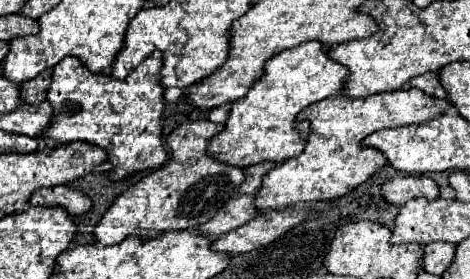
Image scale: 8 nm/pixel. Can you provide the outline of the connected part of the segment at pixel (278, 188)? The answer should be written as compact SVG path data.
M401 88L393 92L379 92L365 98L343 96L343 92L323 98L303 110L303 118L311 122L311 136L305 150L277 164L265 178L257 194L257 208L285 208L299 202L333 200L345 196L371 174L387 164L387 158L377 148L363 146L363 138L381 130L405 124L419 124L433 120L451 108L449 100L439 100L421 92L419 88Z

